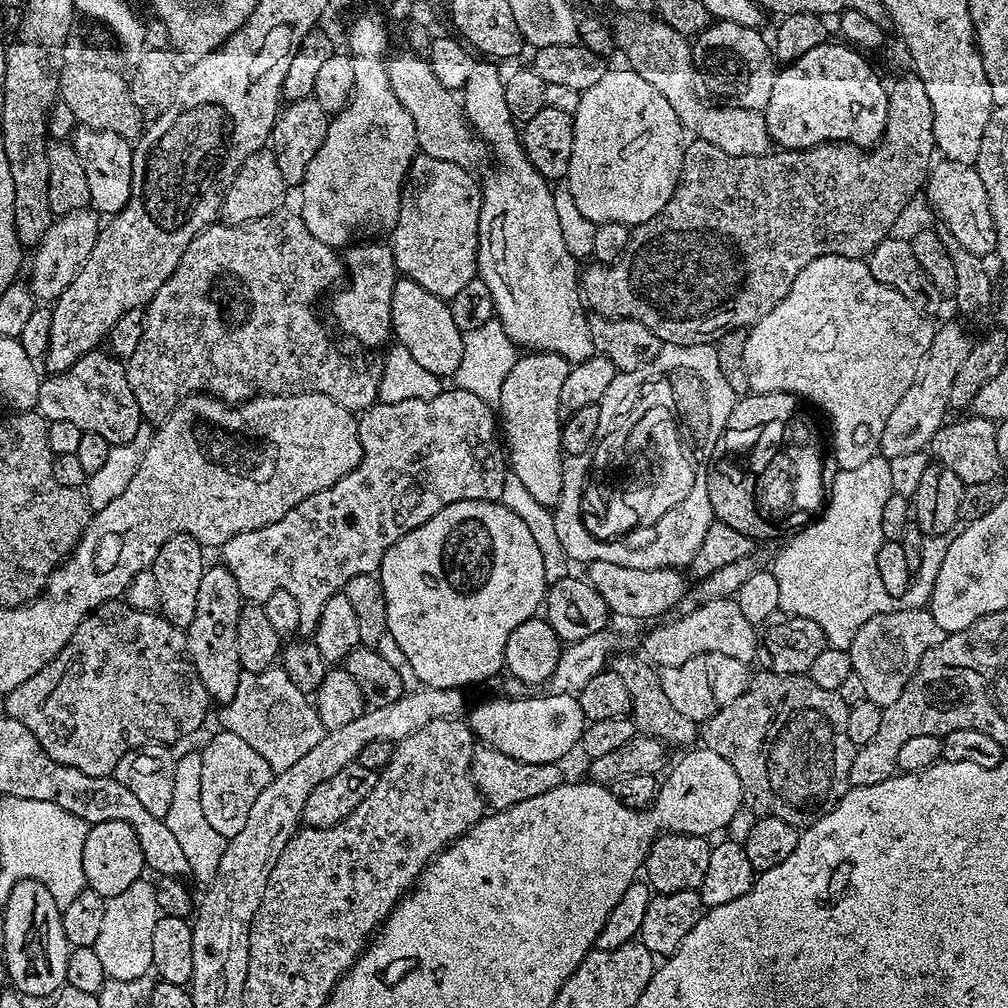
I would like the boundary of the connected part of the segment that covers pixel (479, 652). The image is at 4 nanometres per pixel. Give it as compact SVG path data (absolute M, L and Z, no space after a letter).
M459 500L453 504L447 504L434 518L422 522L414 530L410 530L406 535L400 536L390 550L384 552L384 557L378 569L378 579L382 590L386 594L386 618L388 619L388 632L394 636L403 653L406 654L407 661L414 666L414 673L420 679L421 685L425 688L458 688L467 689L467 684L480 684L483 680L488 680L496 671L504 668L504 651L506 650L506 638L510 638L510 633L517 626L522 626L522 622L533 619L541 611L548 583L542 570L542 554L538 546L534 543L534 538L505 504L495 500Z

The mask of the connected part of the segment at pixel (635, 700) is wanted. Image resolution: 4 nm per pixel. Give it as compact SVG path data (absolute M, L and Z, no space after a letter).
M622 652L611 661L610 668L618 674L618 678L622 678L622 686L626 686L630 694L630 718L636 723L637 733L641 736L653 736L661 744L673 749L676 747L684 750L695 745L698 740L698 726L670 703L666 693L662 691L659 671L643 655L635 656L632 652Z

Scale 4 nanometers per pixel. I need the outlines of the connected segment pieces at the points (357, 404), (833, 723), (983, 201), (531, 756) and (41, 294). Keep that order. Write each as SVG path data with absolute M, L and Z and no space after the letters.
M281 210L274 214L266 214L266 218L254 218L254 222L245 224L225 224L223 222L209 224L193 238L190 246L186 246L174 274L170 274L170 278L166 278L166 282L158 286L158 294L154 294L152 301L144 308L142 342L138 342L138 350L134 350L134 354L130 354L126 362L130 390L134 390L134 398L138 402L141 417L145 421L159 422L166 419L187 396L197 394L214 396L226 404L240 404L244 400L253 400L256 396L293 396L303 392L317 392L334 398L334 402L338 402L353 414L363 413L365 408L370 408L377 403L380 394L381 365L379 363L359 364L358 361L343 356L332 345L332 340L328 337L323 322L316 317L316 299L324 291L327 293L333 286L339 285L345 275L346 269L341 253L331 248L326 242L318 242L318 238L314 238L314 234L306 230L304 219L295 211L288 211Z
M765 670L765 672L758 673L757 676L755 673L749 679L747 690L738 694L738 698L734 698L734 702L719 705L716 713L710 719L704 721L702 725L702 744L703 747L714 750L714 754L722 754L722 758L726 758L726 762L730 762L730 766L734 766L734 774L738 774L743 799L746 801L747 807L751 808L753 812L760 816L782 818L782 822L790 822L797 826L807 826L826 815L848 793L850 762L854 762L857 749L857 745L850 742L850 734L846 730L849 707L849 704L842 702L839 692L822 690L822 686L814 686L814 682L806 674L787 676L786 674Z
M946 159L933 163L932 170L928 173L927 192L933 210L944 223L943 227L950 234L954 234L954 238L958 238L958 242L962 242L962 246L966 246L970 254L988 258L988 255L991 257L995 253L996 227L990 214L986 186L982 186L982 178L973 165L956 164Z
M558 692L548 696L524 696L521 700L488 700L466 716L475 739L481 745L502 750L518 762L555 764L579 745L586 721L579 699L571 692Z
M91 207L79 208L53 219L50 230L46 230L42 242L36 245L31 253L33 256L30 287L37 301L55 302L62 290L66 290L66 286L74 282L74 274L78 274L82 262L86 262L86 254L94 250L94 242L102 227L101 221L98 222L96 219L97 213Z

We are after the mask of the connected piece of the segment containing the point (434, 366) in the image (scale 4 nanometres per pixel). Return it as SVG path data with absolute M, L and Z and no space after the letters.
M397 279L394 292L390 298L392 315L392 336L395 343L406 346L410 355L416 359L430 374L441 378L455 377L458 362L462 360L462 342L464 333L454 326L454 318L448 309L448 301L441 296L422 290L417 280Z

